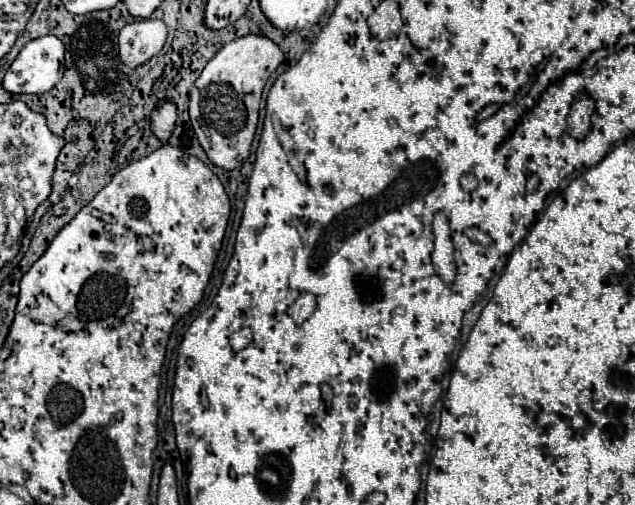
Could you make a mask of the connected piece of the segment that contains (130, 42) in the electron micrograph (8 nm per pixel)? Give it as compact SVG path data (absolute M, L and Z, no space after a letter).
M147 18L125 24L119 32L119 58L129 68L137 68L161 52L165 38L167 28L161 20Z

